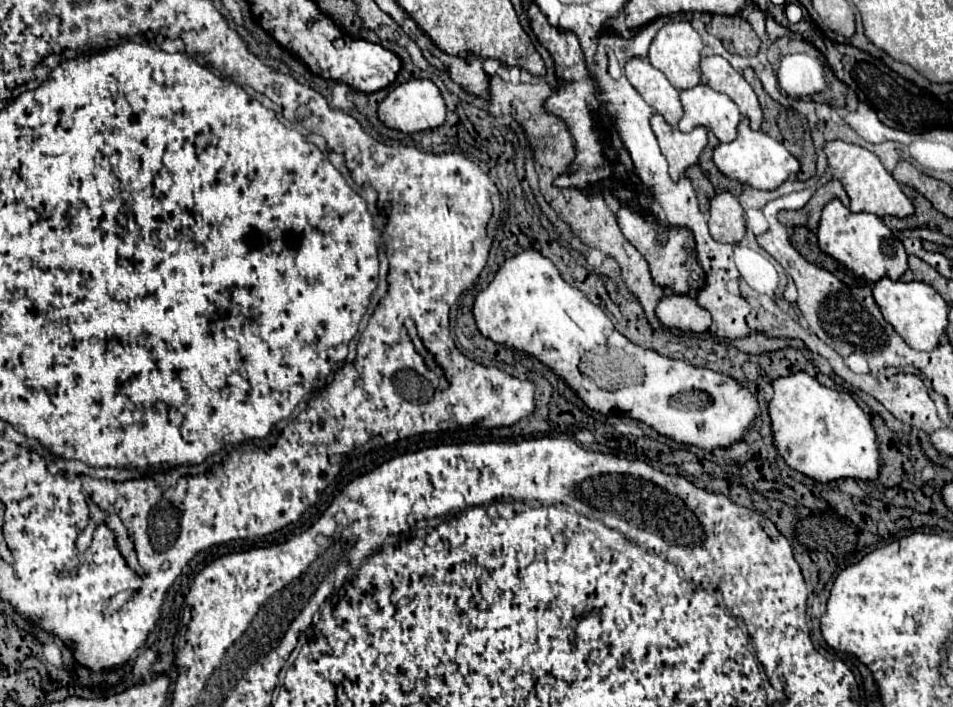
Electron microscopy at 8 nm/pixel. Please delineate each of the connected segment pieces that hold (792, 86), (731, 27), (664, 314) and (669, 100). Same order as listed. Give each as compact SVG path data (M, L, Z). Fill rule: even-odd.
M789 54L777 70L781 90L791 98L809 98L827 88L823 64L809 54Z
M713 15L707 31L723 41L724 47L739 56L753 56L759 50L759 38L751 24L739 15Z
M687 294L665 296L657 306L657 316L669 328L691 332L707 332L713 324L711 314Z
M631 58L625 66L625 76L643 96L643 100L659 114L663 114L671 126L679 124L683 116L679 92L673 88L663 72L653 68L647 58Z

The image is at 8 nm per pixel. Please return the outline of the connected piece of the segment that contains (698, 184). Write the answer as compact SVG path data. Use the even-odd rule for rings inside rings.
M695 164L695 166L687 168L687 176L689 176L689 180L693 182L693 188L695 188L697 196L699 196L701 212L703 212L703 214L707 214L707 212L709 212L709 202L711 202L711 198L715 196L715 188L713 188L713 184L711 184L711 182L709 182L709 178L701 172L699 164Z

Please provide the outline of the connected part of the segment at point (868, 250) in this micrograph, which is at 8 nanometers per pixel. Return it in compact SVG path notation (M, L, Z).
M833 200L823 208L817 236L819 248L825 254L833 256L857 276L867 278L871 282L877 282L885 276L891 280L901 280L901 276L907 270L907 252L901 240L883 224L883 220L867 212L853 214L847 206L841 204L841 200Z

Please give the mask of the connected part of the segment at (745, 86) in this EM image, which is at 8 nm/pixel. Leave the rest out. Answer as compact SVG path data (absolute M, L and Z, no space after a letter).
M705 56L701 58L701 82L709 88L727 94L741 110L743 116L751 120L751 128L759 130L763 122L759 100L749 86L749 82L743 78L741 72L737 72L725 58L721 56Z

